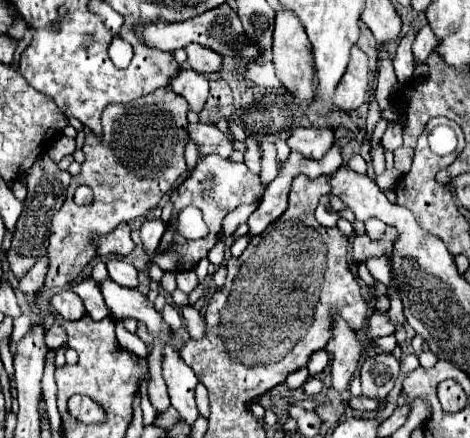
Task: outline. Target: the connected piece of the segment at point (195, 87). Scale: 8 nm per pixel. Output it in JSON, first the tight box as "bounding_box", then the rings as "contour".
{"bounding_box":[170,69,208,113],"contour":[[[182,69],[170,83],[172,91],[186,97],[188,105],[190,105],[190,111],[196,111],[200,113],[206,105],[206,99],[208,99],[208,81],[192,71],[192,69]]]}

